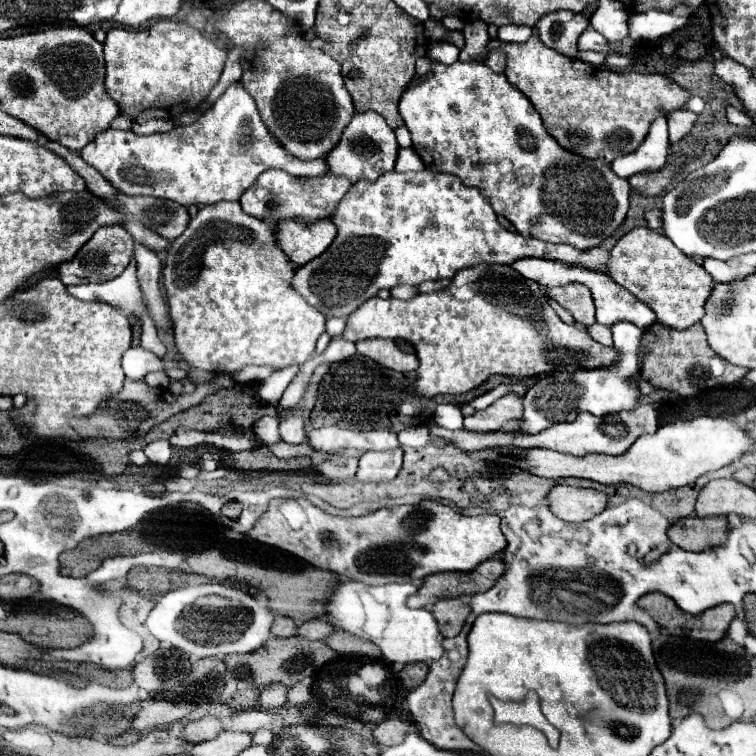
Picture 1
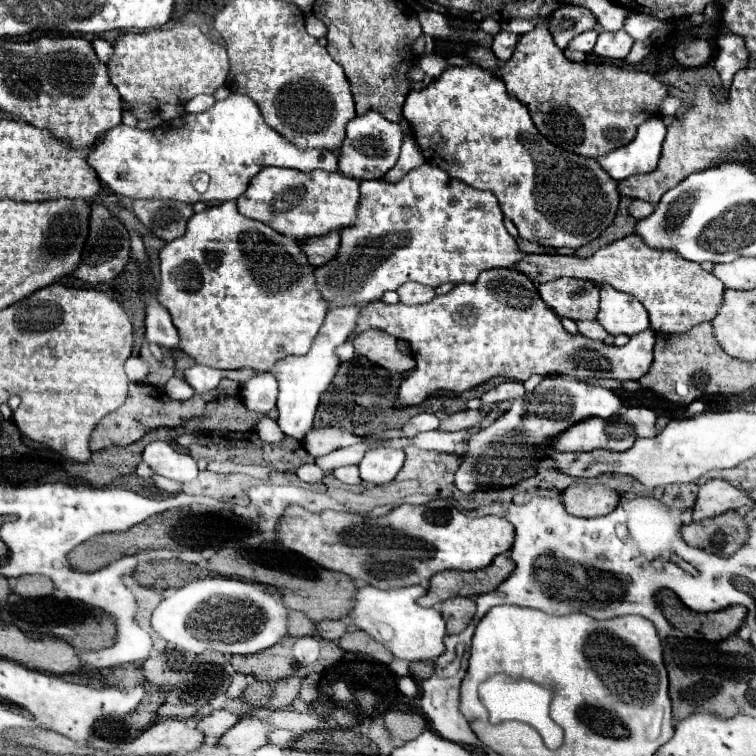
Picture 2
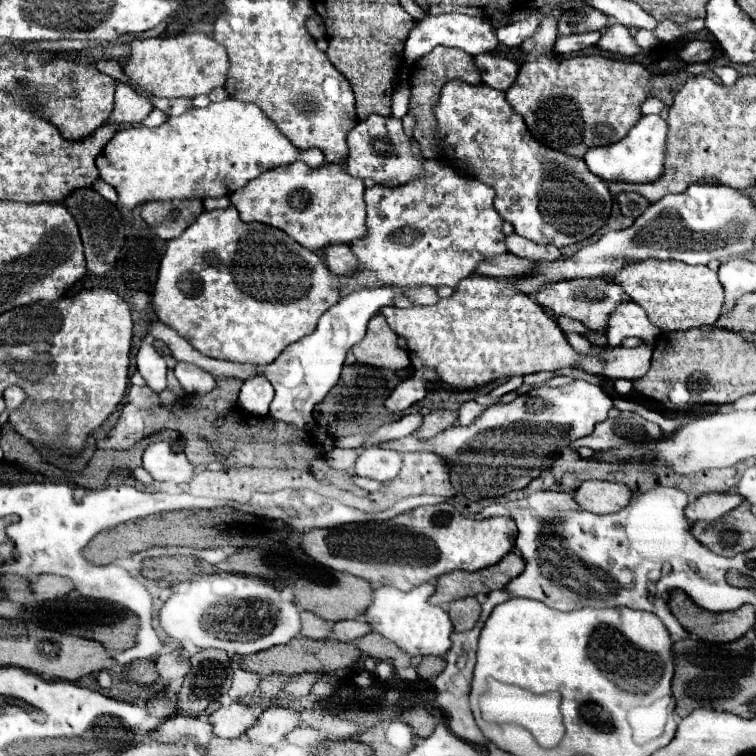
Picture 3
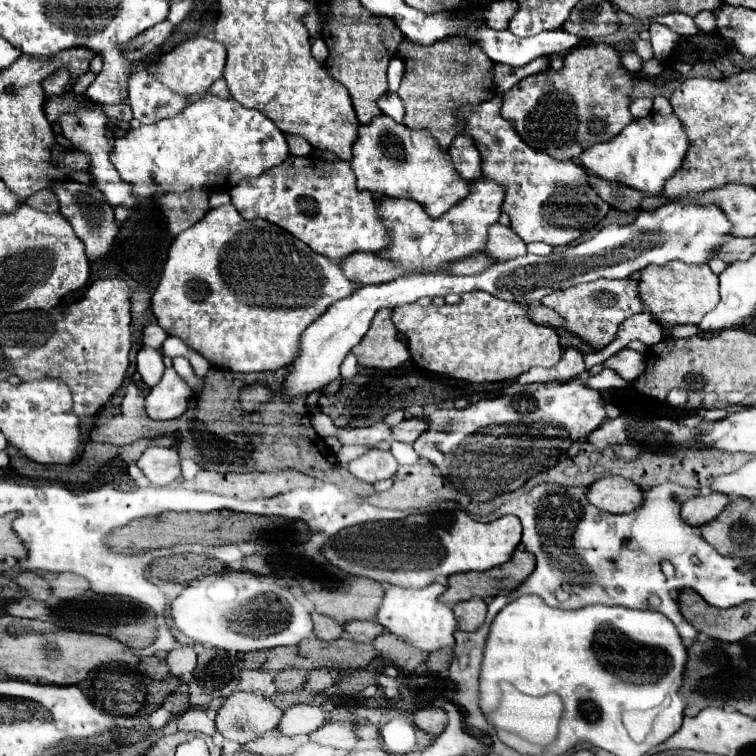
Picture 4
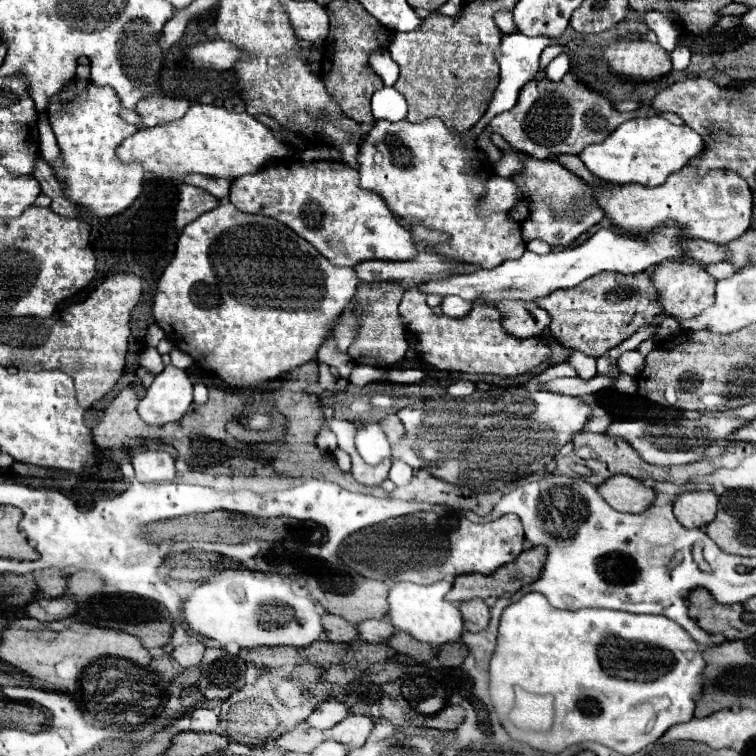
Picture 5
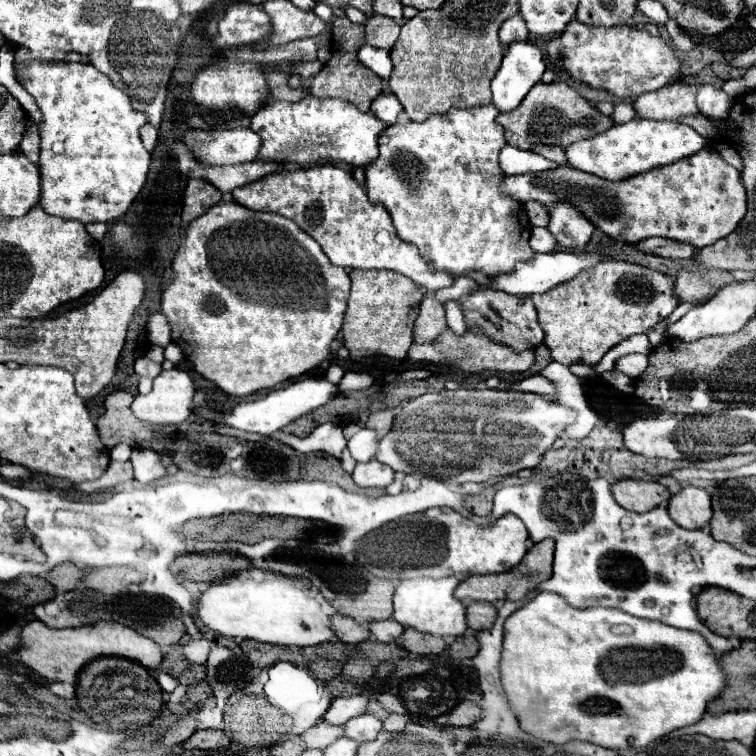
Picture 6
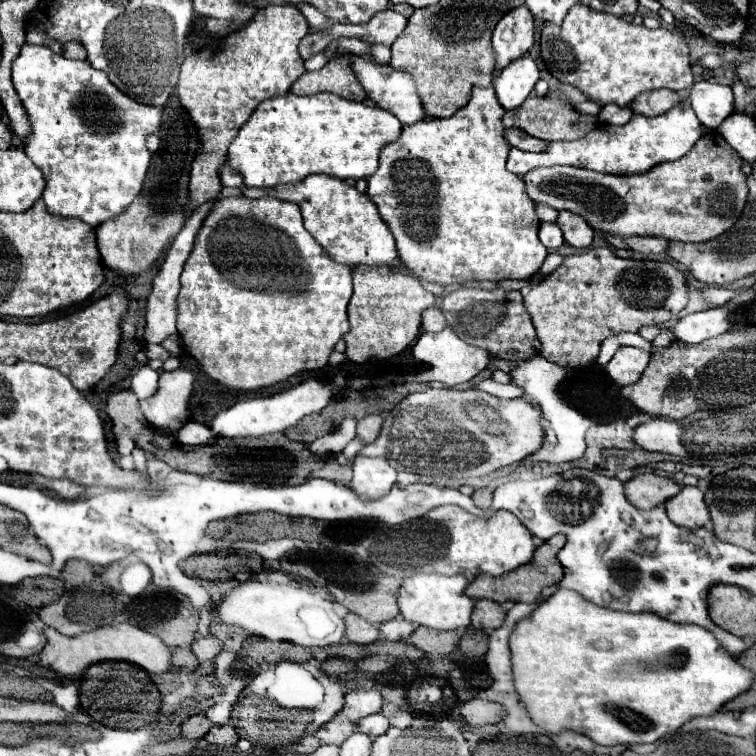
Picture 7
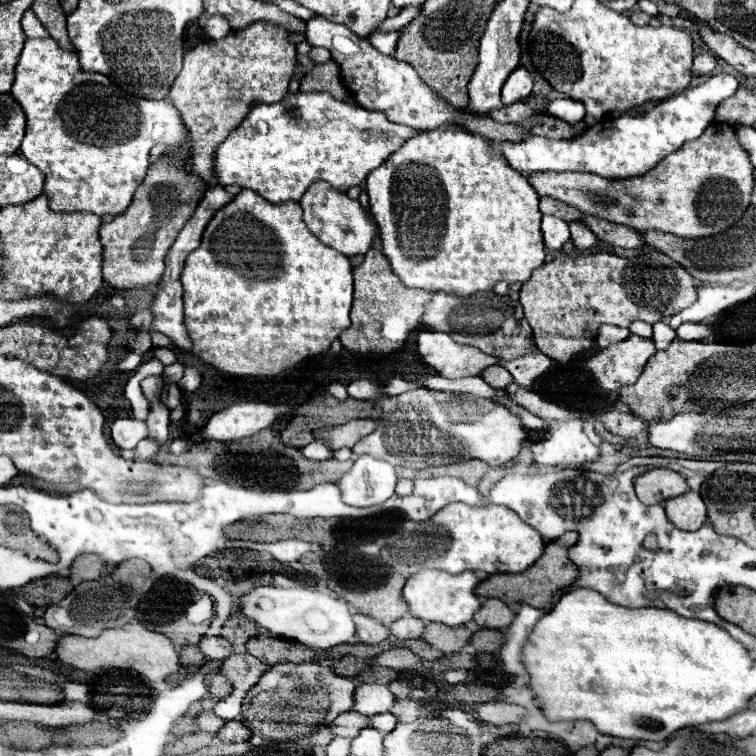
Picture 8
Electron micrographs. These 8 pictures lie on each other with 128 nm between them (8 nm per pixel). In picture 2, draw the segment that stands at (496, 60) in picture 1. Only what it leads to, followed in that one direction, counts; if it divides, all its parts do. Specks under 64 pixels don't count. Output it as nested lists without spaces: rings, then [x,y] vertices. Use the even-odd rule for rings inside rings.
[[[498,32],[494,36],[494,44],[492,44],[492,52],[496,54],[498,62],[506,62],[512,56],[516,44],[518,44],[518,36],[514,36],[510,32]]]

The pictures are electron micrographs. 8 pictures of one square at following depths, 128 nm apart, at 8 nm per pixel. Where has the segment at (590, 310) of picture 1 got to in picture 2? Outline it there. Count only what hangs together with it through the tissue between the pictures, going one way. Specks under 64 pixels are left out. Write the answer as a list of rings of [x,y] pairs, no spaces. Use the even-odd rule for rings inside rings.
[[[556,278],[540,284],[538,292],[542,300],[562,318],[596,320],[600,310],[600,288],[594,282],[582,278]]]

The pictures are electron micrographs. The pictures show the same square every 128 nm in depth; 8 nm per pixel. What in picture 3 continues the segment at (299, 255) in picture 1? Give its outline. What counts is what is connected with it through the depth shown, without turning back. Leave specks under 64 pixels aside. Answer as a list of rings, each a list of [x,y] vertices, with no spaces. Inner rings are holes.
[[[336,244],[330,246],[322,252],[322,258],[326,262],[328,268],[332,268],[334,274],[340,276],[354,276],[358,272],[358,260],[356,254],[352,252],[352,248],[348,248],[346,244]]]

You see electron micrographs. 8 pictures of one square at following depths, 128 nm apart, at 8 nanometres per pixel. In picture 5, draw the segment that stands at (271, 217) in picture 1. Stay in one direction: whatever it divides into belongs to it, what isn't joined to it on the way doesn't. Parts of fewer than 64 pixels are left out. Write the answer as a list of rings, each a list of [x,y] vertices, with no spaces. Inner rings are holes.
[[[274,162],[270,168],[266,166],[254,174],[240,176],[236,182],[232,182],[228,198],[238,210],[244,210],[248,214],[272,216],[282,224],[290,226],[294,232],[298,232],[300,238],[308,240],[334,266],[356,266],[366,260],[414,260],[418,248],[412,240],[410,230],[396,220],[396,216],[388,210],[386,202],[378,194],[358,188],[358,182],[358,170],[346,166],[344,162]]]

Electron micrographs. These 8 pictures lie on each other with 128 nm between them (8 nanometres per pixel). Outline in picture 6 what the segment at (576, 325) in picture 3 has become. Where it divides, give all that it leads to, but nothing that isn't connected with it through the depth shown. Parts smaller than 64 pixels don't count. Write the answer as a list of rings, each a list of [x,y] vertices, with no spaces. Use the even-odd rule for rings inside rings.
[[[480,288],[464,296],[460,300],[460,306],[466,318],[466,328],[488,334],[488,338],[494,340],[496,344],[504,344],[516,352],[524,352],[524,350],[534,350],[544,340],[536,308],[528,296],[508,296],[506,292],[496,292],[494,288]]]

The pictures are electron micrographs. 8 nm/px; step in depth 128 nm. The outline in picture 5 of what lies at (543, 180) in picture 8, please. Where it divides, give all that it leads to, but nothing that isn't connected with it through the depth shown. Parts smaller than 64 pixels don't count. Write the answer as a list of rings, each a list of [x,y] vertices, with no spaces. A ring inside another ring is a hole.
[[[686,164],[680,172],[668,176],[660,186],[642,184],[600,184],[590,186],[594,200],[610,218],[612,226],[626,230],[634,236],[646,236],[666,222],[676,222],[686,238],[700,238],[714,244],[726,244],[736,236],[742,236],[752,218],[752,194],[744,178],[728,170],[712,170],[704,176],[696,176],[696,168]],[[492,176],[486,184],[486,196],[480,202],[480,212],[490,214],[490,212],[504,212],[512,210],[524,196],[520,194],[520,186],[516,184],[514,178],[502,178],[502,176]]]

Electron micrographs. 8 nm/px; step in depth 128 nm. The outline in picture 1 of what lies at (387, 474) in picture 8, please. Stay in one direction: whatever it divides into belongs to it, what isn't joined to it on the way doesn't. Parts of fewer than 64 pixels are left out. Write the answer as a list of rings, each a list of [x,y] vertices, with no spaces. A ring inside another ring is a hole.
[[[392,448],[384,452],[364,452],[360,456],[358,474],[360,482],[390,482],[402,468],[402,450]]]

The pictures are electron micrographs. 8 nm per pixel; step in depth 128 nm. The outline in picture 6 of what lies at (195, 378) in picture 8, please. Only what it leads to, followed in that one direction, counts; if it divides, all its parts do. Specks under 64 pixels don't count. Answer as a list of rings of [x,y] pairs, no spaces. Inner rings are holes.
[[[176,366],[162,370],[154,378],[154,388],[144,396],[136,396],[132,412],[150,424],[178,426],[192,414],[194,392],[194,383],[187,371]]]

